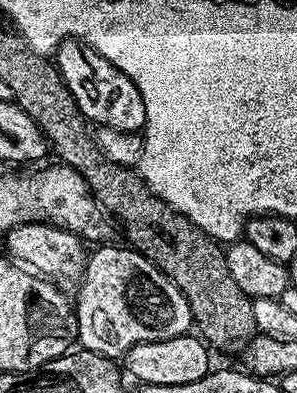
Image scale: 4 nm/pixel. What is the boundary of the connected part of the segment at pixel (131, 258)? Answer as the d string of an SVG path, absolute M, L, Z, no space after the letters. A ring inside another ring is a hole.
M125 244L105 245L88 255L85 274L75 290L76 341L86 350L117 360L135 344L190 333L193 313L177 285L139 251Z

